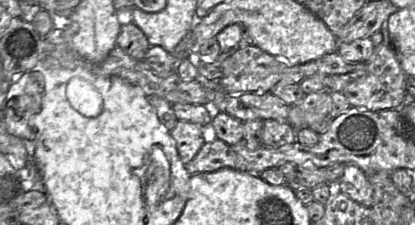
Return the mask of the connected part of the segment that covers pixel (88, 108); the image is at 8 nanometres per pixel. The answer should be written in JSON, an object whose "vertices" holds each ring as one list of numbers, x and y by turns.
{"vertices":[[71,78,66,86,66,96,71,106,85,117,97,117,103,110,103,99,88,81]]}

